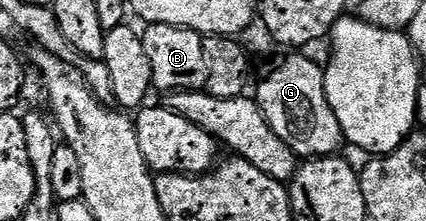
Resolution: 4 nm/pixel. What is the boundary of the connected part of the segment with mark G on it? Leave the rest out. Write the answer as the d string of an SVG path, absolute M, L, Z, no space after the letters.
M292 52L281 66L276 66L260 82L254 91L257 106L270 124L274 136L278 140L286 140L289 148L298 156L322 158L337 153L346 139L338 124L338 116L334 116L334 108L330 108L324 83L325 67L320 66L312 58L303 58L303 53Z

